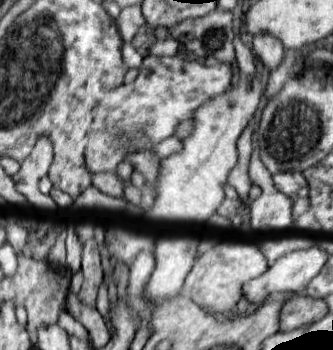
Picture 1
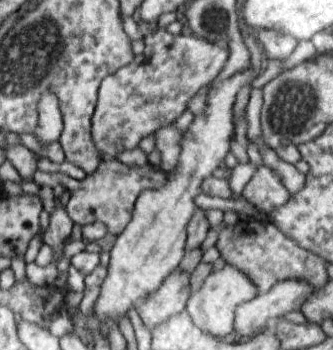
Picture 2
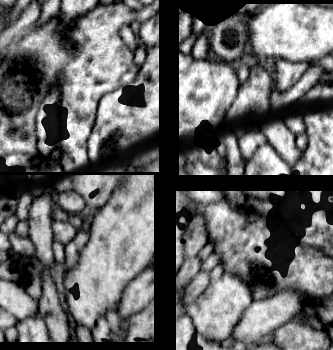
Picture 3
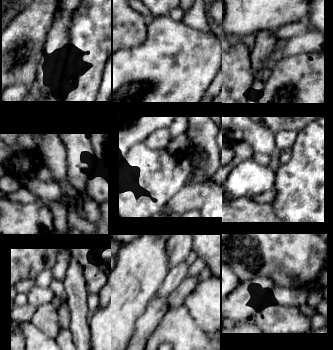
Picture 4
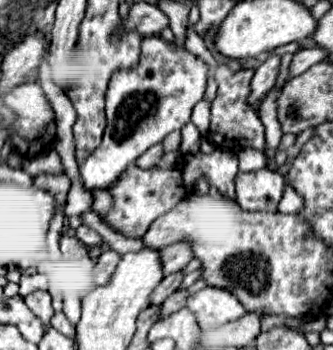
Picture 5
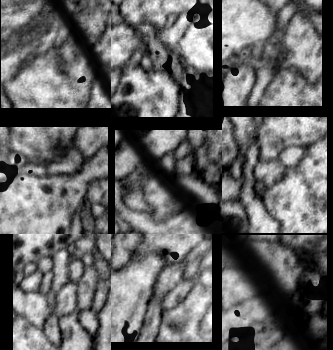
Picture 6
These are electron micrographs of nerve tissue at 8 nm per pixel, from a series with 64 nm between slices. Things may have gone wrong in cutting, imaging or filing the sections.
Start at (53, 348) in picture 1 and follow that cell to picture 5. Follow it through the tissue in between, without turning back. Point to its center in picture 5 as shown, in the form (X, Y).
(14, 311)

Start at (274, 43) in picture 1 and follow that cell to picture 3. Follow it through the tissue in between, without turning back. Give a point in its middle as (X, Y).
(289, 74)

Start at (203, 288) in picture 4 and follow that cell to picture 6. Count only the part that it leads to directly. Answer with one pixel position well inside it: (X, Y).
(235, 285)

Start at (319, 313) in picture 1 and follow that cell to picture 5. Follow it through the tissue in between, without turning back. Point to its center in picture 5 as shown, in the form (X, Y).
(281, 345)

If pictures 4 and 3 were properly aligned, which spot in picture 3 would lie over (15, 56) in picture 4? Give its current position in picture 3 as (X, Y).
(15, 95)

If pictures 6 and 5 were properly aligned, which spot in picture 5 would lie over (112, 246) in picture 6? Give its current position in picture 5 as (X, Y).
(104, 268)

